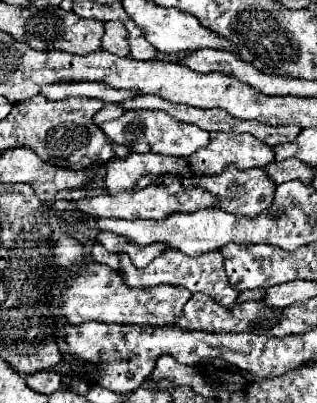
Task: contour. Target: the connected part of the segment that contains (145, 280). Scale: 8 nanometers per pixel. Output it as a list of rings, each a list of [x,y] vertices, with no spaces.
[[[164,250],[160,256],[156,256],[152,262],[144,269],[138,270],[132,266],[130,258],[128,256],[122,256],[120,254],[120,270],[118,270],[124,278],[124,282],[132,288],[142,287],[154,287],[158,284],[172,284],[172,286],[184,286],[188,288],[192,294],[206,294],[210,298],[214,298],[220,306],[226,306],[226,308],[232,308],[236,304],[236,298],[238,298],[238,292],[230,286],[228,278],[226,278],[226,272],[224,272],[224,258],[218,250],[214,252],[206,252],[206,254],[200,254],[200,256],[186,256],[178,250]]]

